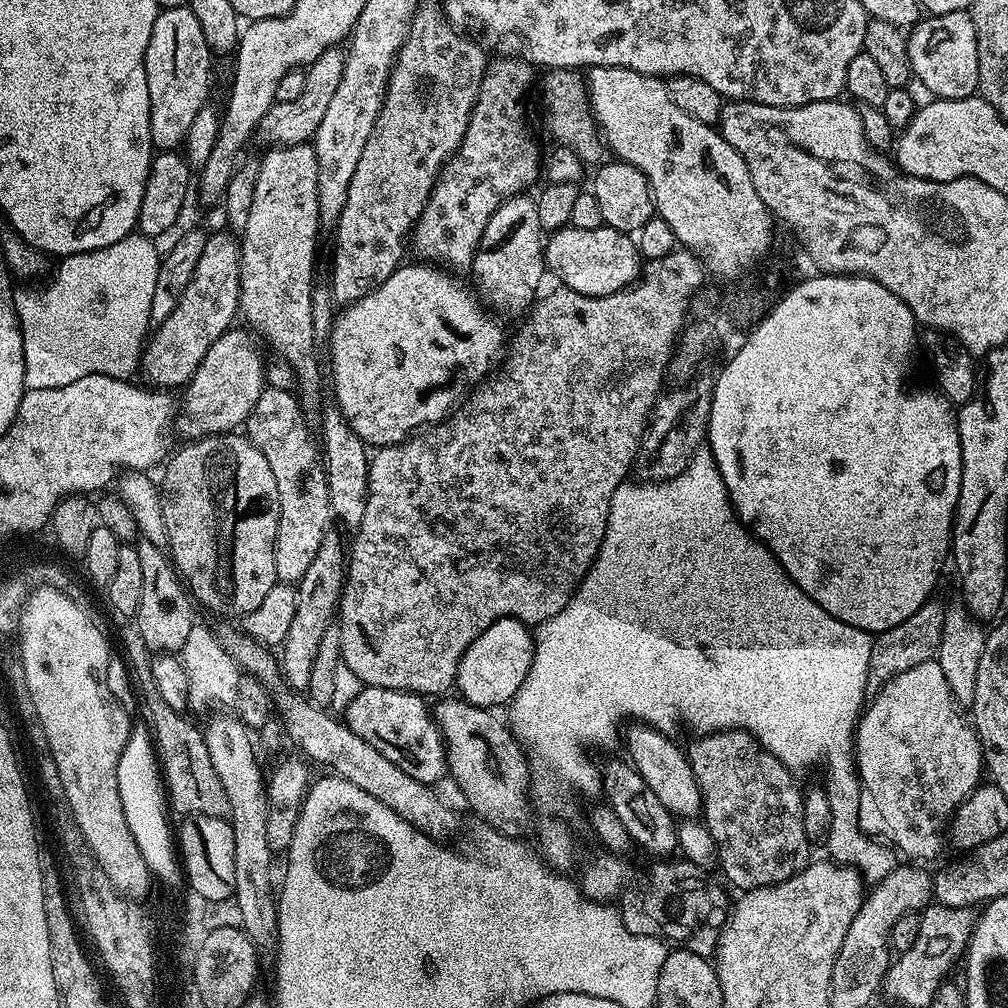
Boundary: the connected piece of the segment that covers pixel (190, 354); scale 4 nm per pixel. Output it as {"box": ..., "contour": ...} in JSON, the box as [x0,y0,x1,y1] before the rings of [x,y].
{"box":[142,231,240,390],"contour":[[[231,231],[212,232],[202,258],[194,266],[194,278],[182,293],[174,314],[166,318],[149,335],[142,353],[142,376],[160,390],[180,390],[198,370],[206,350],[233,327],[240,310],[240,240]]]}

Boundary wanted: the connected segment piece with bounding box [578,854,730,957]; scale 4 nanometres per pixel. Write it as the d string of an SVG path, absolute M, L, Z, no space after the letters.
M616 854L603 855L590 861L584 873L578 876L585 896L601 902L618 902L624 923L632 932L661 936L668 942L687 942L698 955L713 955L716 937L728 918L730 908L727 903L716 904L712 888L704 877L707 876L705 869L694 866L689 860L672 858L667 862L654 863L656 865L649 870L647 880L624 861L627 859Z

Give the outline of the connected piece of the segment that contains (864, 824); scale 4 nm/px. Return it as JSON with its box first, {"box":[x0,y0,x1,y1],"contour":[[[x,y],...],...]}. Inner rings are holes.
{"box":[854,659,986,862],"contour":[[[932,659],[885,682],[861,711],[860,723],[856,725],[854,763],[860,778],[860,829],[866,836],[887,842],[897,853],[909,856],[912,862],[932,860],[943,848],[945,850],[946,825],[960,804],[979,788],[980,775],[983,777],[986,772],[984,747],[976,729],[965,717],[964,720],[960,717],[956,707],[958,701],[946,682],[946,674],[942,674],[939,662]]]}

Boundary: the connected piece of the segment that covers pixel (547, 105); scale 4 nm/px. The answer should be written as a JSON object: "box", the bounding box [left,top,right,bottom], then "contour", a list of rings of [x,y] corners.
{"box":[538,68,602,165],"contour":[[[550,68],[543,75],[541,80],[539,77],[538,88],[540,84],[540,104],[544,107],[544,124],[548,127],[549,134],[556,139],[557,145],[574,150],[574,154],[578,154],[585,165],[599,165],[602,160],[602,137],[596,119],[592,117],[585,73],[574,68]]]}

